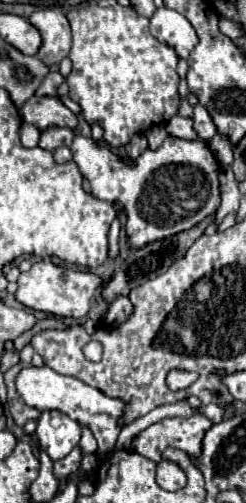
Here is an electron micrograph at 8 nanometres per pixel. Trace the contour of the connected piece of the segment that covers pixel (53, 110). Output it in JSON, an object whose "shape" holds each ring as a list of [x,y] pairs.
{"shape":[[[33,97],[19,113],[25,123],[35,125],[39,131],[49,127],[77,127],[77,117],[57,97]]]}

